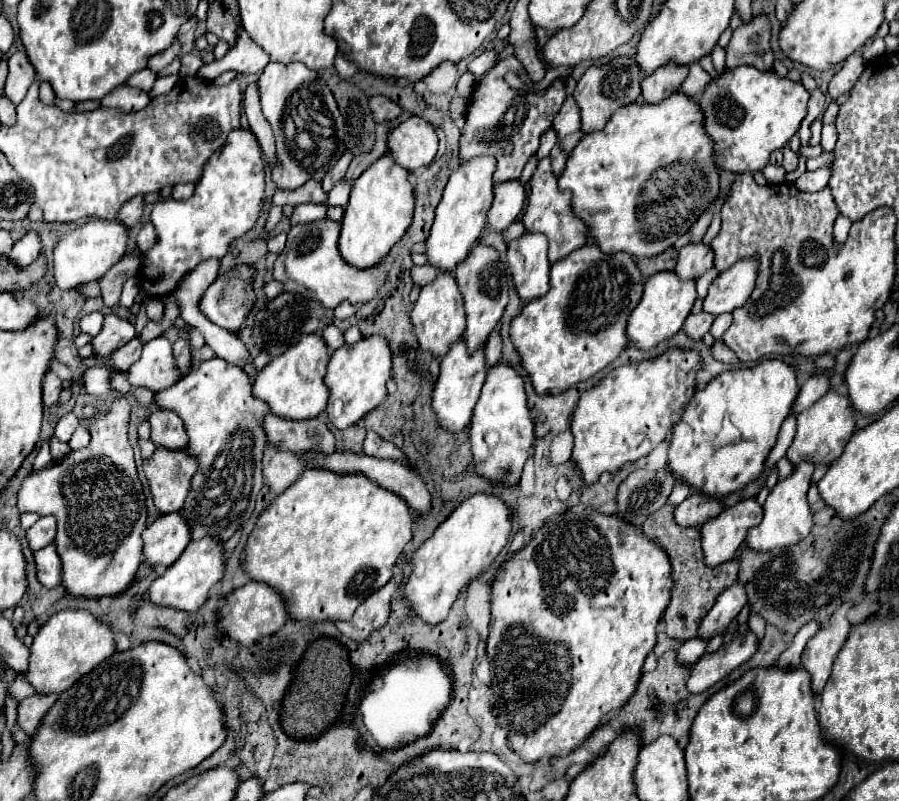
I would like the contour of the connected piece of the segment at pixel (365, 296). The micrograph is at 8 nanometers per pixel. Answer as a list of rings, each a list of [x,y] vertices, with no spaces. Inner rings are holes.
[[[320,219],[306,225],[296,225],[288,233],[286,249],[278,255],[274,263],[274,279],[282,283],[284,291],[300,293],[302,297],[314,299],[316,303],[324,305],[326,309],[336,309],[342,301],[350,301],[352,305],[360,305],[370,301],[376,293],[376,281],[382,273],[386,273],[386,263],[380,263],[372,269],[356,269],[342,261],[338,251],[338,237],[340,237],[340,223],[330,219]]]

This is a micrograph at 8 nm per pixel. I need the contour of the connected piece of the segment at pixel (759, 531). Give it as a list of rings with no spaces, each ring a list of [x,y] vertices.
[[[804,461],[800,463],[794,473],[780,481],[768,495],[766,503],[764,503],[764,517],[762,517],[762,523],[756,525],[754,529],[748,531],[748,537],[746,537],[746,545],[750,549],[756,549],[756,551],[770,551],[770,549],[776,549],[776,547],[788,547],[788,545],[796,545],[800,539],[804,539],[810,529],[812,529],[812,511],[808,507],[808,499],[806,499],[806,493],[808,493],[808,487],[810,487],[810,479],[812,479],[812,471],[814,471],[814,465],[810,461]]]

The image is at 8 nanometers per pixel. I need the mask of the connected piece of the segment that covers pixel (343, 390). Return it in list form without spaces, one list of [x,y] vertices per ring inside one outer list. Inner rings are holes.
[[[384,337],[360,339],[354,345],[342,345],[330,357],[328,371],[324,377],[326,387],[330,389],[326,415],[336,429],[346,429],[376,409],[386,397],[386,381],[392,375],[392,353]]]

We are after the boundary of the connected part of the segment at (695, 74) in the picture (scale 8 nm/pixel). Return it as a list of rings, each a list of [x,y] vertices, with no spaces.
[[[690,65],[690,73],[688,73],[688,77],[684,79],[684,83],[682,83],[682,87],[680,87],[680,91],[684,93],[684,95],[688,95],[690,99],[698,99],[700,97],[700,93],[704,91],[704,87],[710,83],[710,75],[700,67],[700,65]]]

